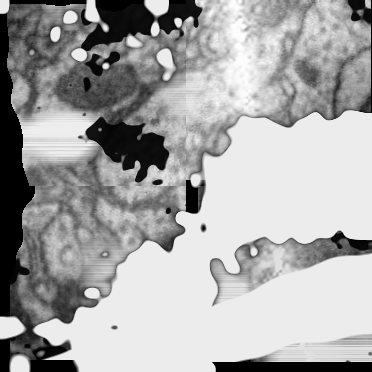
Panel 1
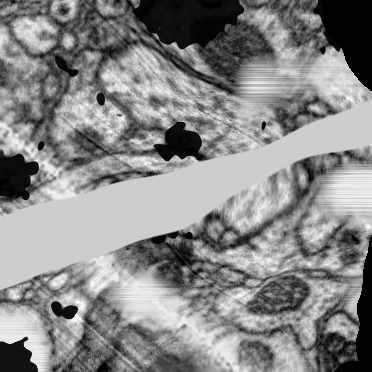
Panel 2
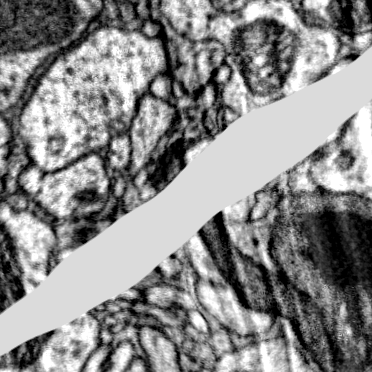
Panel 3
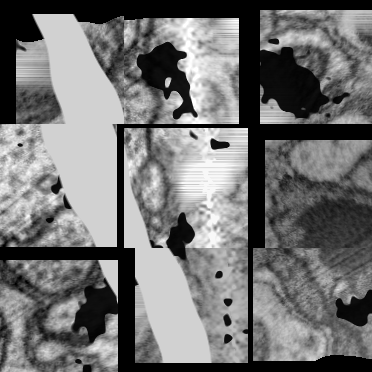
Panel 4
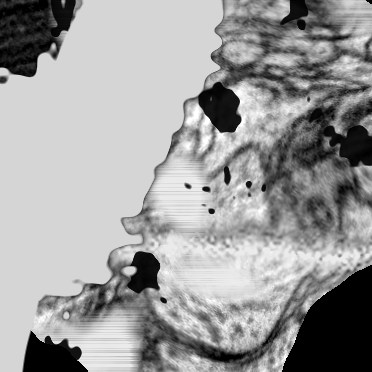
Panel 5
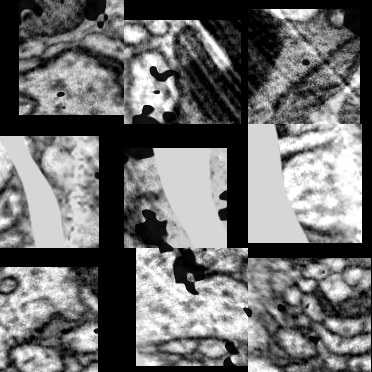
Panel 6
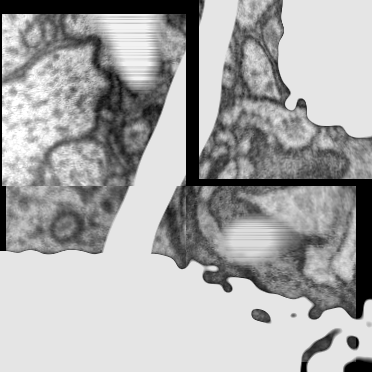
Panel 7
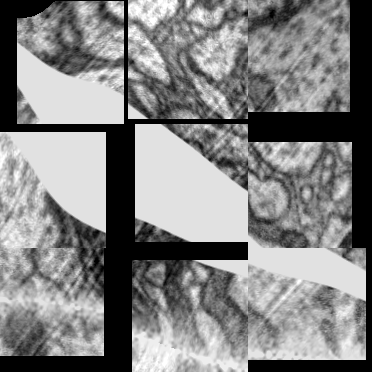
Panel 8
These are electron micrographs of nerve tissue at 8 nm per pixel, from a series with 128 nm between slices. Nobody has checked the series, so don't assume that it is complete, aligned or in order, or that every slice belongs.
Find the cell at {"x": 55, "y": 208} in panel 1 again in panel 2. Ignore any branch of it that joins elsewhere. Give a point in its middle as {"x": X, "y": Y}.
{"x": 63, "y": 5}

